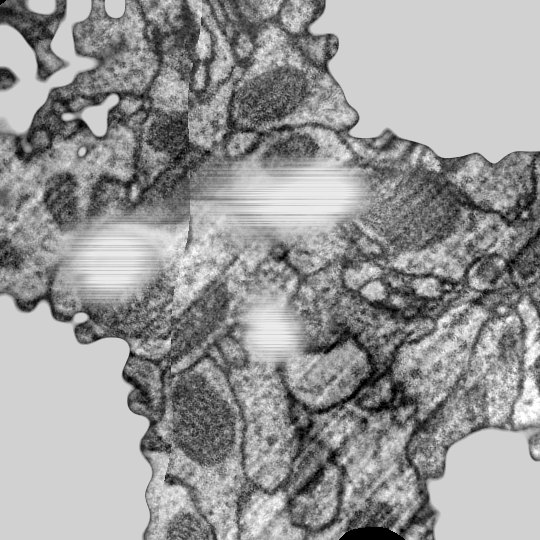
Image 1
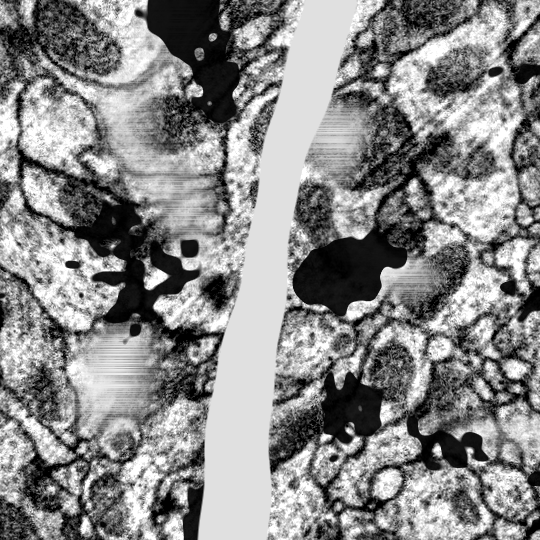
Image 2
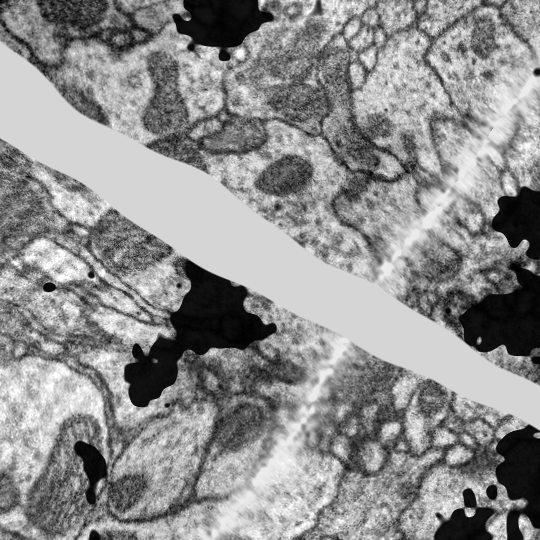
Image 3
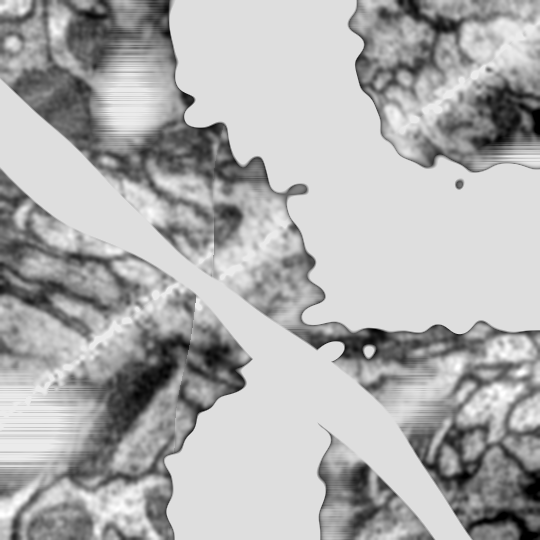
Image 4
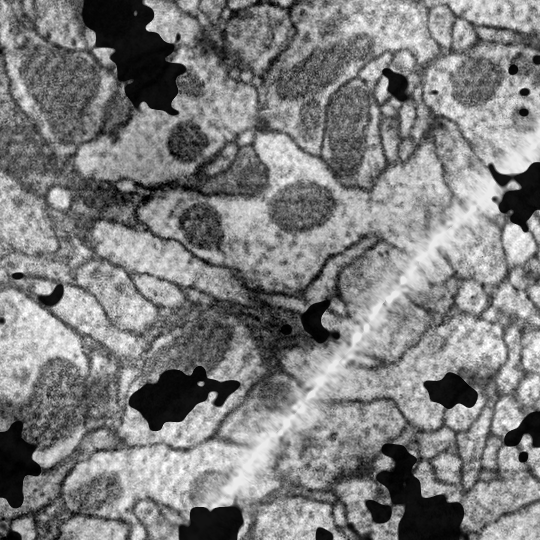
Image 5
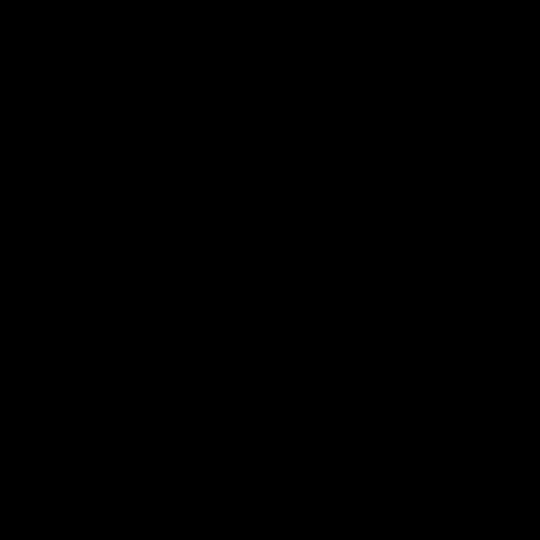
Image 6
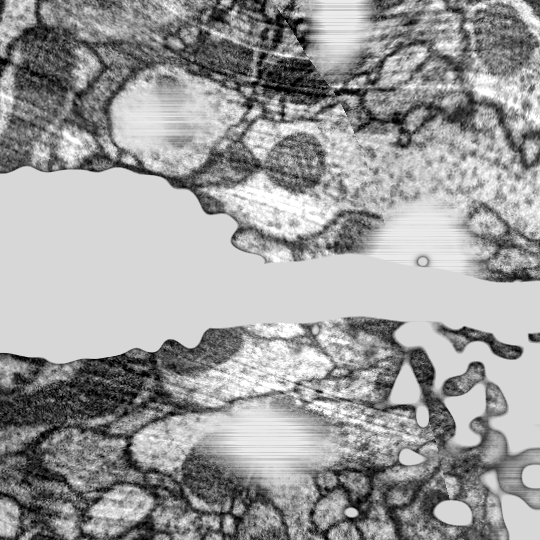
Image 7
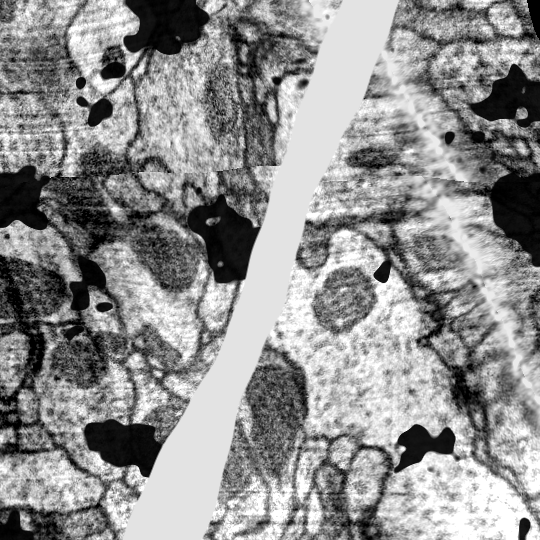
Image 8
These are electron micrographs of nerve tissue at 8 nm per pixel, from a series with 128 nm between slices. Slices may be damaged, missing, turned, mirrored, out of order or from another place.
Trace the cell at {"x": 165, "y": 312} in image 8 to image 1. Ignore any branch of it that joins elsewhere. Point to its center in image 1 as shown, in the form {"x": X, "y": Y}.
{"x": 268, "y": 538}

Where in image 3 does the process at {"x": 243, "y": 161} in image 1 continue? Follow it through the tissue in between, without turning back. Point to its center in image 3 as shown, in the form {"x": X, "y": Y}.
{"x": 396, "y": 100}

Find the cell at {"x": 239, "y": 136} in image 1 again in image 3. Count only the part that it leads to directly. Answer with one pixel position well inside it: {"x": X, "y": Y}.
{"x": 356, "y": 72}

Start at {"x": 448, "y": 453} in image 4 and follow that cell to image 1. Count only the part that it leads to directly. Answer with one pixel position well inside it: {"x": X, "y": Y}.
{"x": 425, "y": 371}

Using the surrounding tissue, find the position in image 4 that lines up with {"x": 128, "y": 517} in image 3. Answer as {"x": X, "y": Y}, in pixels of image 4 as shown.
{"x": 80, "y": 495}

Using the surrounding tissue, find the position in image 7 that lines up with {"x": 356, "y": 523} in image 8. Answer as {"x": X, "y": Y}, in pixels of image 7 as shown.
{"x": 538, "y": 259}

